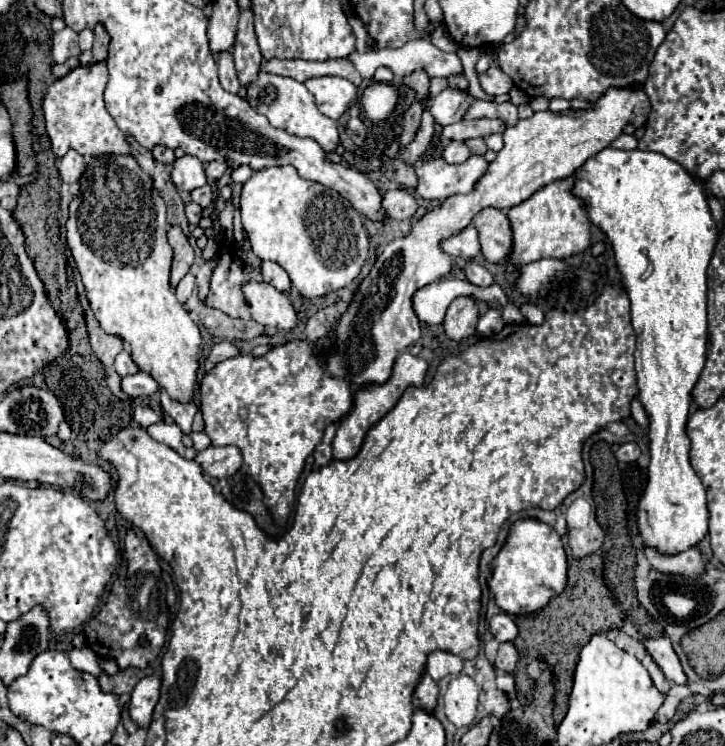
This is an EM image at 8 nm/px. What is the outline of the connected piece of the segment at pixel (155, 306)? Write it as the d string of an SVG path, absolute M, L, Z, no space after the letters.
M103 155L89 157L87 169L81 177L81 195L69 205L67 219L67 245L77 261L87 299L103 327L103 331L121 337L131 345L135 365L149 373L171 399L189 403L197 391L197 371L201 355L201 331L177 301L169 285L169 269L173 249L167 243L165 203L155 191L151 177L137 165L131 155Z

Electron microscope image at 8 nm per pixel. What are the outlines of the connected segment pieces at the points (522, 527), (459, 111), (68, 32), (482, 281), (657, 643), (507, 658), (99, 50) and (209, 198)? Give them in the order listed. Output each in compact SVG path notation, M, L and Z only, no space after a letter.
M521 519L511 525L509 537L493 559L493 573L489 589L495 595L495 603L509 615L529 615L541 611L551 597L559 595L567 585L567 557L561 537L543 521Z
M443 89L439 95L427 95L423 99L423 109L429 111L437 125L451 125L461 121L467 107L473 103L473 97L455 89Z
M65 27L63 31L53 33L53 47L51 47L51 55L55 63L63 63L69 57L79 57L81 49L77 45L77 33L69 27Z
M477 259L467 261L467 263L465 263L465 267L463 267L463 271L465 271L467 279L469 279L471 283L475 283L475 285L487 287L487 285L491 285L491 283L493 283L491 273L489 273L489 271L487 271L487 269L477 261Z
M663 635L659 639L641 639L641 641L669 681L673 681L677 685L687 683L687 675L685 675L685 671L681 667L681 661L679 661L679 657L677 657L677 653L675 653L667 635Z
M501 643L499 651L497 651L497 657L495 657L495 667L501 669L501 671L513 673L513 669L517 665L517 659L519 659L519 653L517 653L515 645L513 643Z
M97 25L95 27L95 43L93 43L93 61L107 59L107 45L109 45L109 35L105 33L103 25Z
M201 185L201 187L193 189L191 199L193 199L195 203L199 203L199 205L205 209L207 205L211 205L211 203L213 203L213 193L211 193L211 187L209 187L209 185Z

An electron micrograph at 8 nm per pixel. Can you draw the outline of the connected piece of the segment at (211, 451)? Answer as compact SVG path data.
M235 445L227 447L207 447L205 451L199 451L195 461L203 467L203 471L211 477L231 477L237 473L243 465L243 455Z

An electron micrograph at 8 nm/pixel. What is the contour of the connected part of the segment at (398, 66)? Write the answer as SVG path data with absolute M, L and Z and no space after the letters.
M409 39L403 47L397 47L397 49L369 49L367 53L357 53L353 51L349 57L345 57L349 63L353 63L357 67L357 71L361 73L361 77L365 79L371 79L373 73L379 69L379 67L389 67L393 71L393 75L397 79L403 79L405 75L411 75L413 71L417 69L423 69L429 77L449 77L449 75L455 75L455 73L461 73L463 71L463 65L457 57L457 53L447 53L447 51L441 51L437 49L429 39Z

